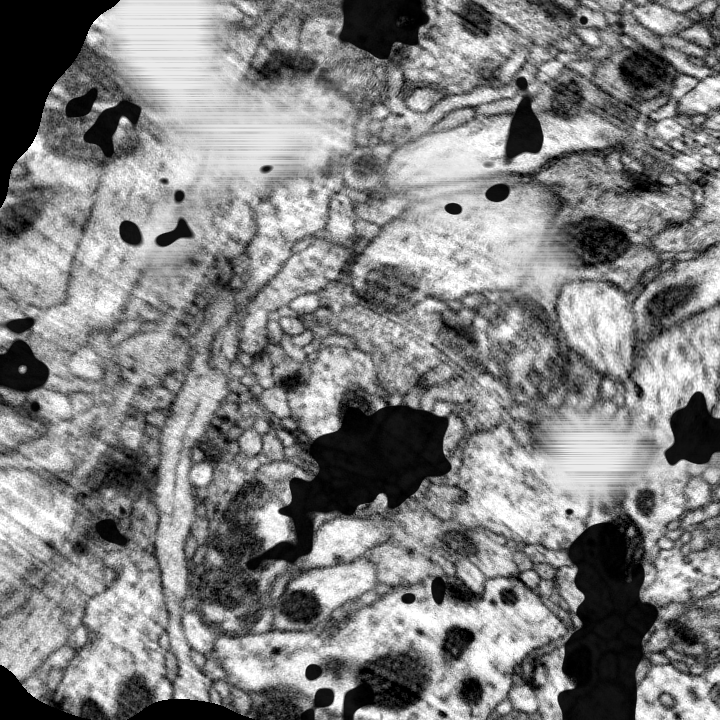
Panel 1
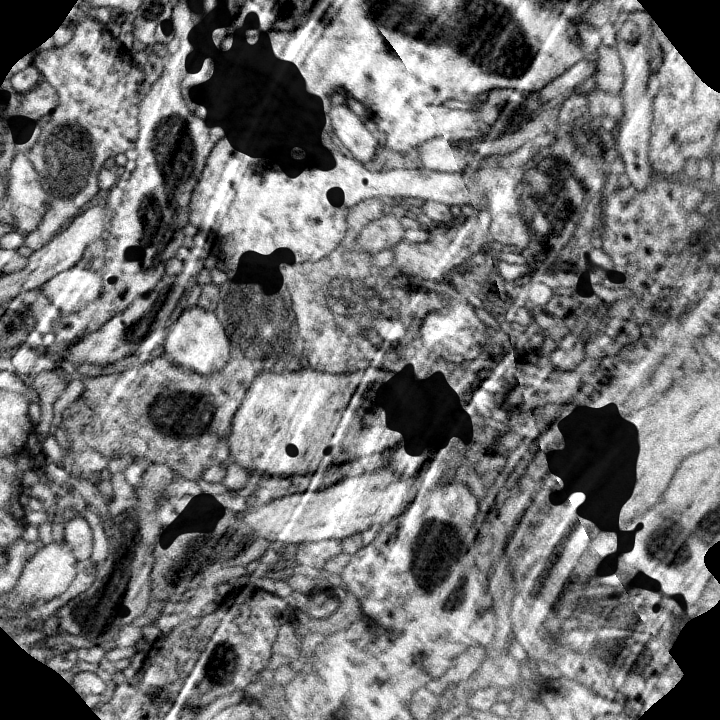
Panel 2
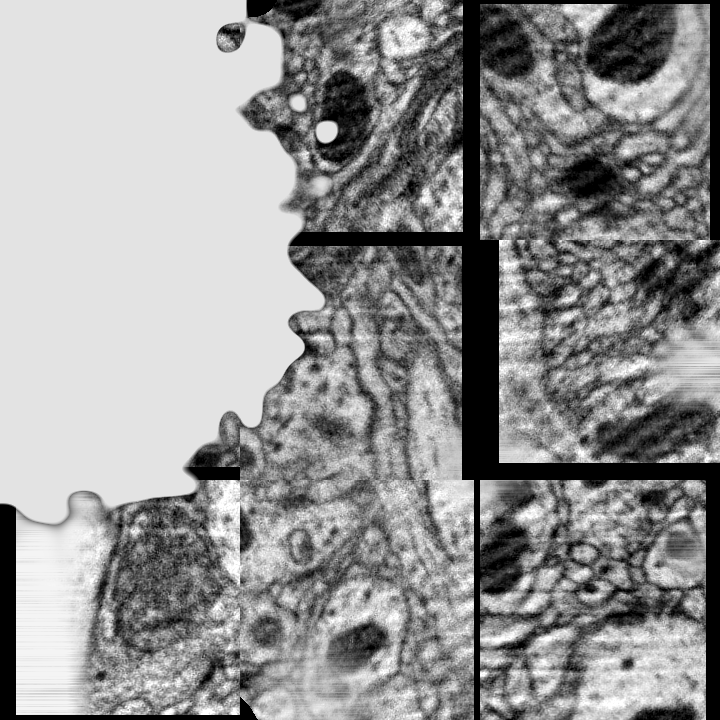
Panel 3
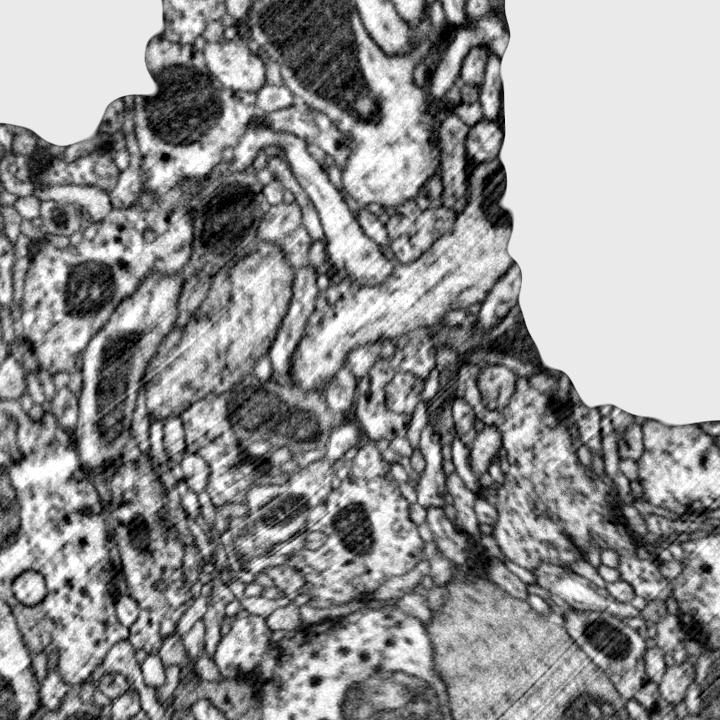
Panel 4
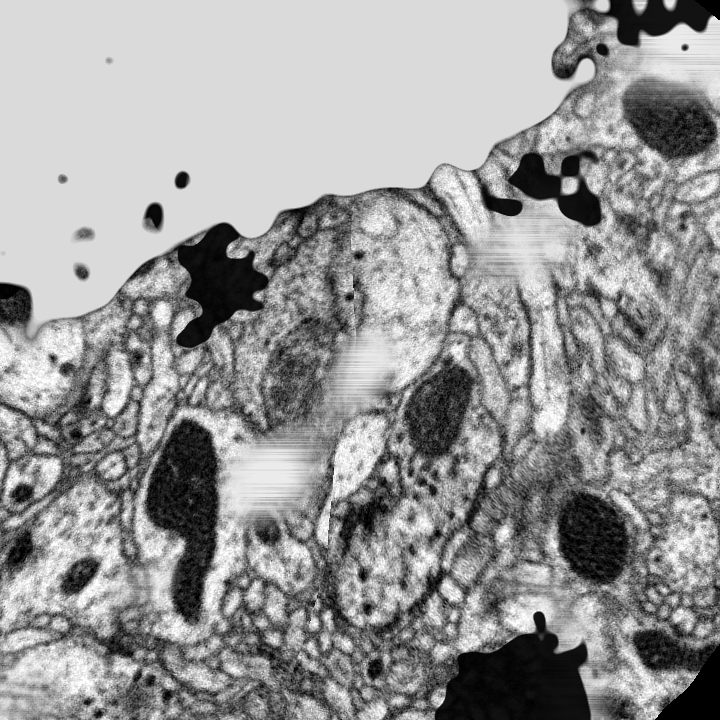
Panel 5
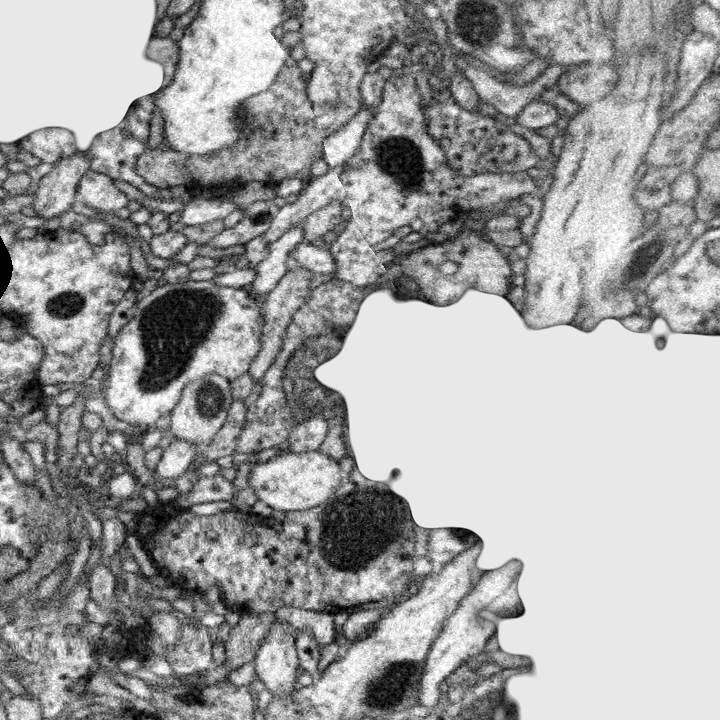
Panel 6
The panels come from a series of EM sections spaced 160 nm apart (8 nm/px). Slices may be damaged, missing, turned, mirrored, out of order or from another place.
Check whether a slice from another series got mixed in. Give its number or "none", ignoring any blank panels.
4

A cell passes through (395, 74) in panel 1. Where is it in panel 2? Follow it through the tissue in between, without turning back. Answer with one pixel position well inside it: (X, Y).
(315, 555)

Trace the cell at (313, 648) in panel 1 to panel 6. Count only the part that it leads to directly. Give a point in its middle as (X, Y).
(238, 46)

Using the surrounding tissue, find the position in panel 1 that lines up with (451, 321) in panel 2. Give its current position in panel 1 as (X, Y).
(338, 397)

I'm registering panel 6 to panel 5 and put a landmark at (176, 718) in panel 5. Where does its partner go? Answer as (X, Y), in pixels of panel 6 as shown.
(21, 480)

